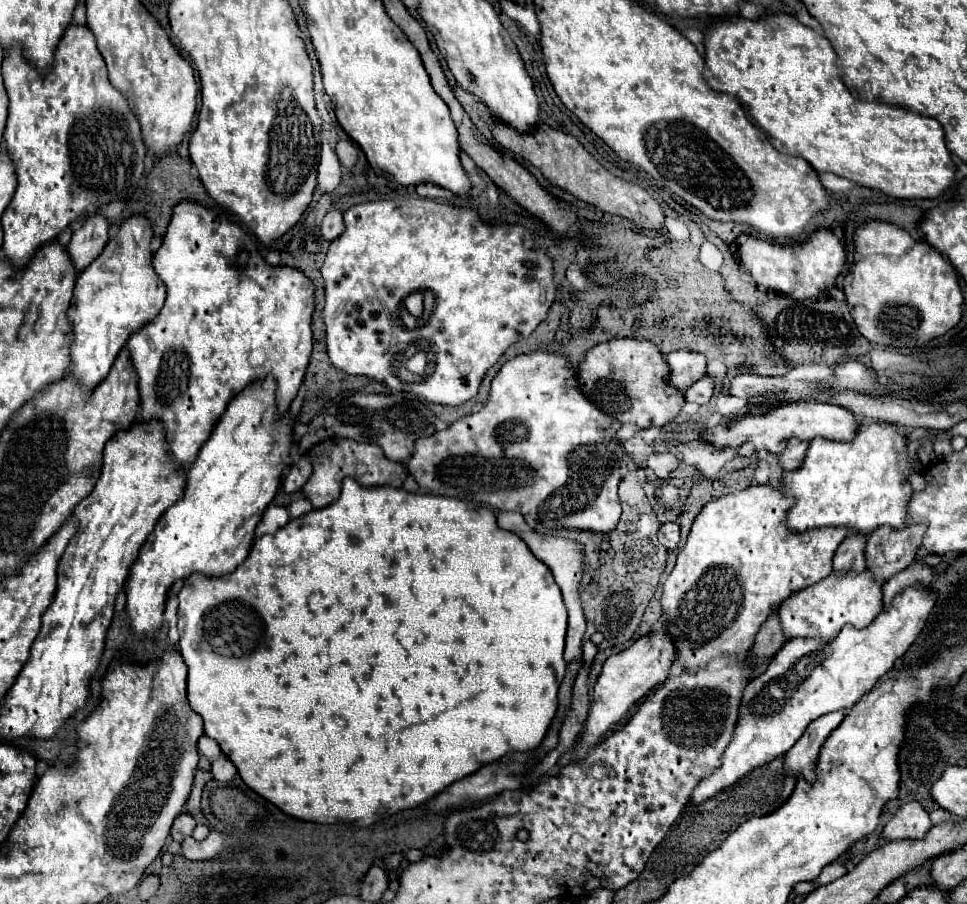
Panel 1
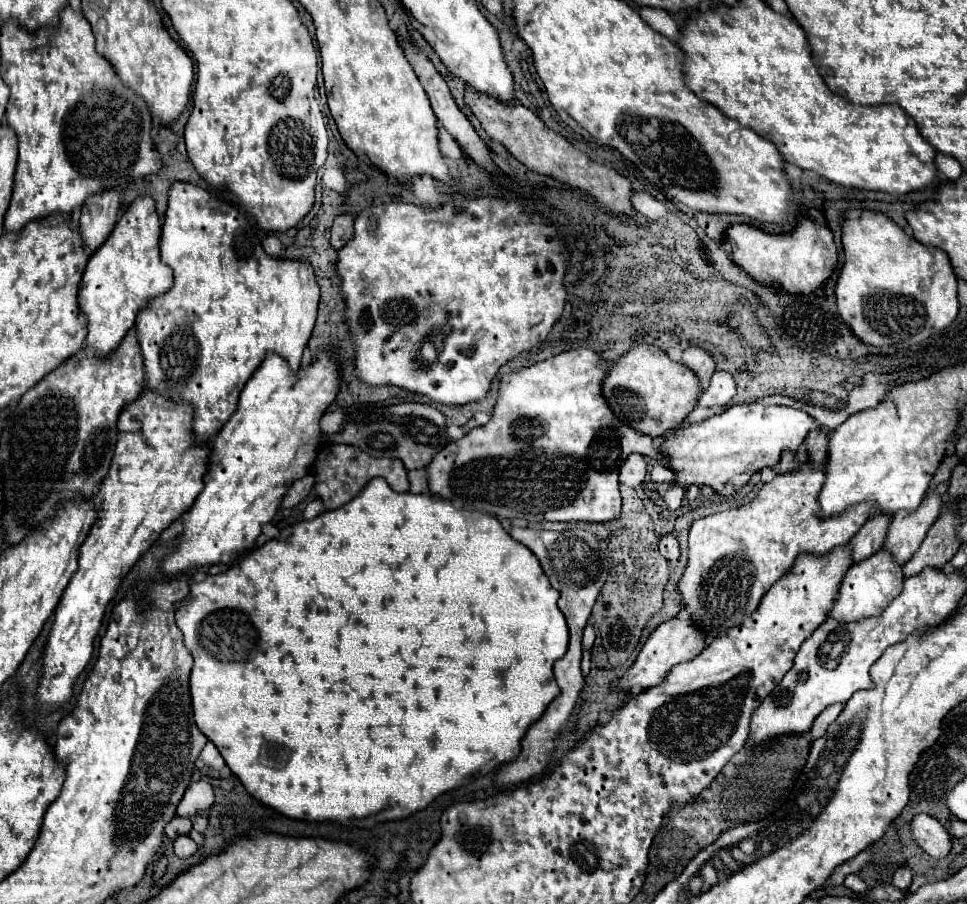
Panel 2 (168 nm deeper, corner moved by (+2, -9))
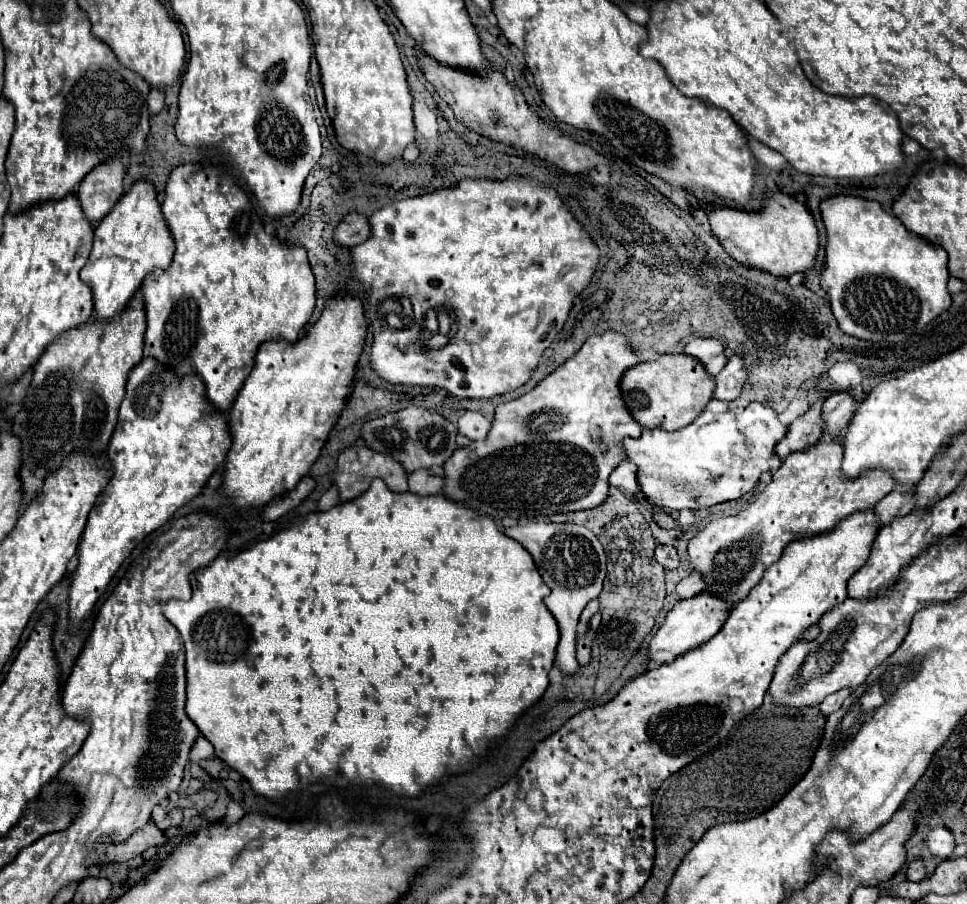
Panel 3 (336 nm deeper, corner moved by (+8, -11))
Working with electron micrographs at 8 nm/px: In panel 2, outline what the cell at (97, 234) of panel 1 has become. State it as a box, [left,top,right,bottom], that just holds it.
[81,191,119,253]

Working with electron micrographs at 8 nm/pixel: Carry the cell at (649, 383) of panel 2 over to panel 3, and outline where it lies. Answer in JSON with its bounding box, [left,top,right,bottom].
[619,355,713,431]

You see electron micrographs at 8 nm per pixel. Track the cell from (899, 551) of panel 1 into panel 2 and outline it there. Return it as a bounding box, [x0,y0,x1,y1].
[883,489,943,565]

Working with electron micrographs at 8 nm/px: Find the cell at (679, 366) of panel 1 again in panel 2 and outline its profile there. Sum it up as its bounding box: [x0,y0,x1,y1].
[681,347,715,391]

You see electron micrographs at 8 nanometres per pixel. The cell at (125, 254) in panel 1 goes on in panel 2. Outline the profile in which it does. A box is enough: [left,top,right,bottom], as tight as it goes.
[79,195,173,357]

